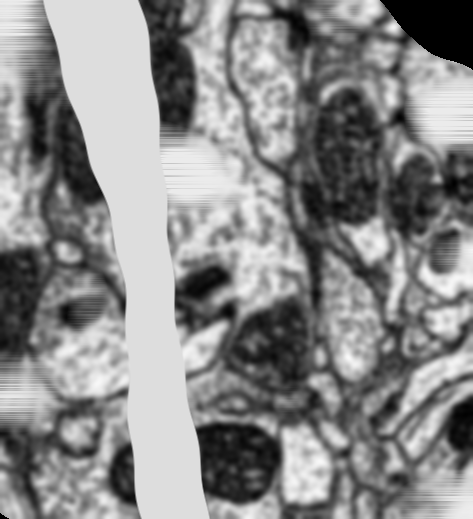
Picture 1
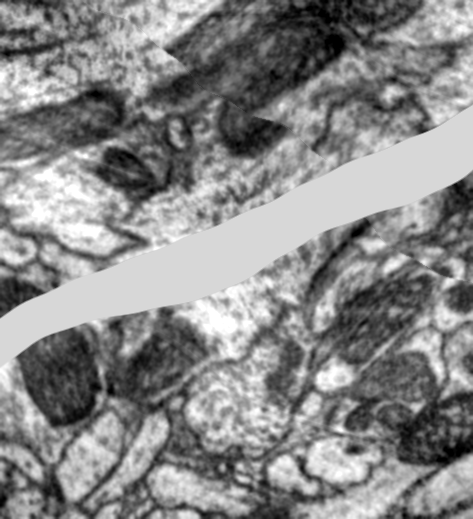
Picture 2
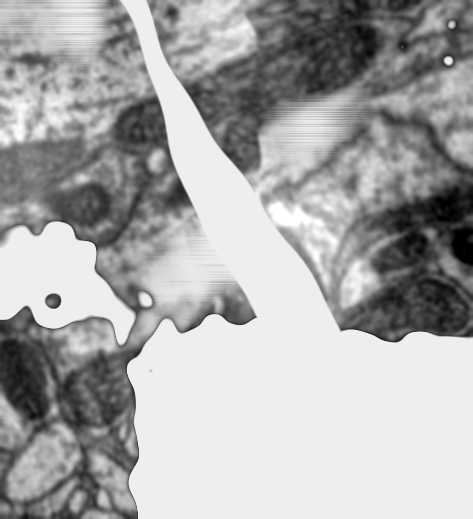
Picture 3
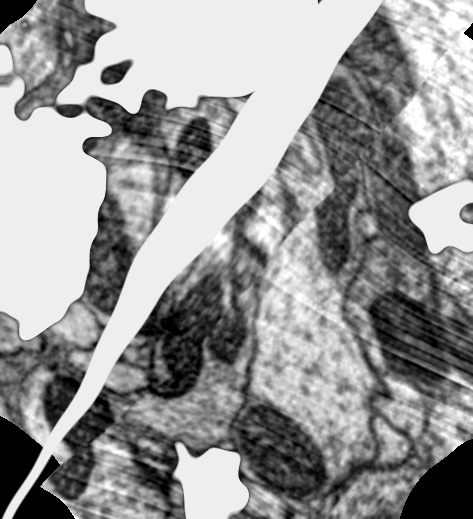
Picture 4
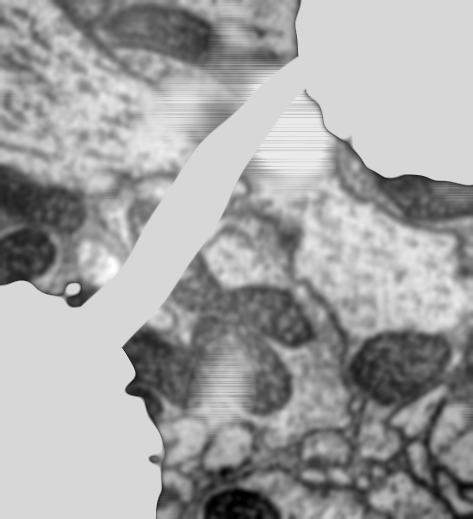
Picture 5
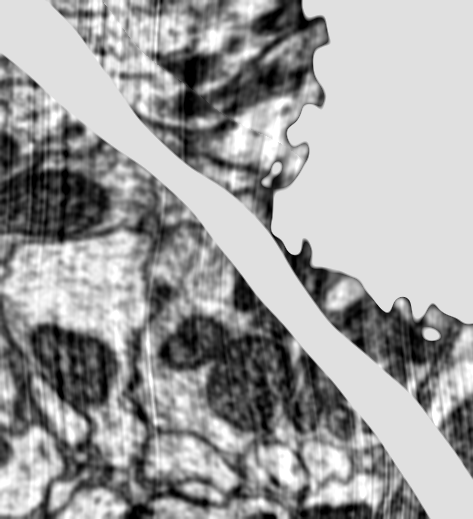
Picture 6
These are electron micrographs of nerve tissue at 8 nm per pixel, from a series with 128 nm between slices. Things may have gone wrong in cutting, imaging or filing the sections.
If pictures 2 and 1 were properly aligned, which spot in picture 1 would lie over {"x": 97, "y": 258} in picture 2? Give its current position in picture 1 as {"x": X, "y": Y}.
{"x": 202, "y": 375}

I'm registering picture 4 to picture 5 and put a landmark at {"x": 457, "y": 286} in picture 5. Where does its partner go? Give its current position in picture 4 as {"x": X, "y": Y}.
{"x": 371, "y": 437}

